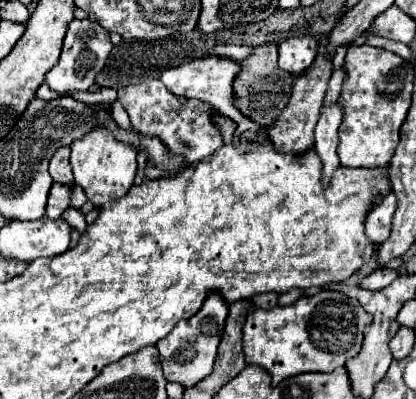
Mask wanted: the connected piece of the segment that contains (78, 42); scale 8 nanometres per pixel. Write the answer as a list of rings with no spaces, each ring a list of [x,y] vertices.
[[[72,20],[68,24],[66,36],[64,36],[64,46],[62,46],[62,56],[60,62],[46,74],[46,84],[58,92],[66,94],[70,90],[88,90],[90,84],[94,84],[96,74],[104,68],[104,62],[112,50],[110,34],[104,30],[96,20]]]

